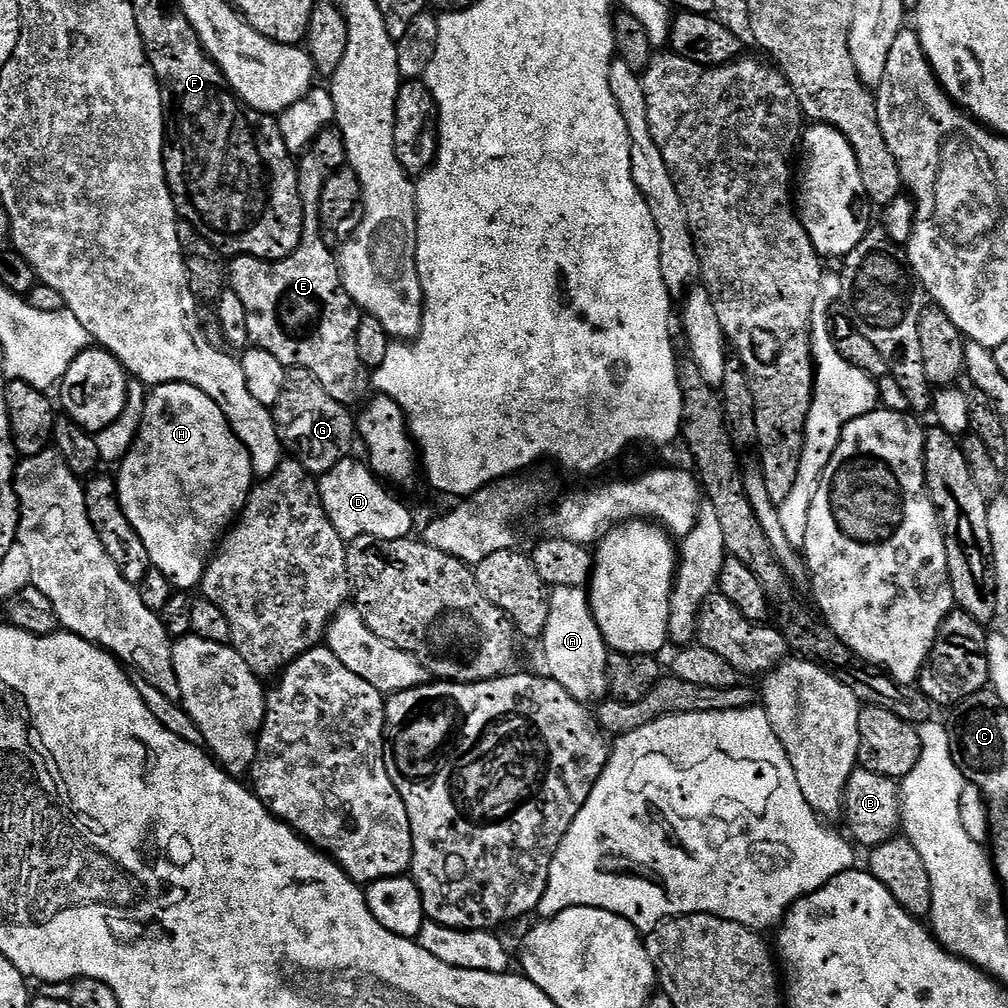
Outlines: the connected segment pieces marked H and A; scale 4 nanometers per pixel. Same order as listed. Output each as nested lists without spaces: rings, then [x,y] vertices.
[[[189,384],[155,385],[147,393],[144,401],[144,417],[140,423],[140,429],[130,446],[130,450],[124,455],[124,459],[120,461],[118,471],[120,473],[115,473],[114,479],[122,502],[122,510],[126,514],[126,518],[130,518],[138,538],[142,538],[142,542],[146,542],[146,550],[152,559],[152,566],[162,574],[166,574],[166,578],[172,584],[173,589],[195,589],[200,581],[204,579],[204,572],[208,569],[208,562],[212,559],[220,541],[224,539],[228,529],[232,527],[234,521],[243,512],[244,504],[248,501],[248,496],[252,493],[254,487],[252,459],[244,443],[237,438],[234,430],[229,426],[226,414],[222,414],[218,402],[214,402],[214,398],[202,394],[202,390],[198,390],[198,386],[190,386]]]
[[[554,588],[551,589],[548,605],[552,613],[546,622],[546,630],[542,637],[544,660],[548,663],[547,675],[558,681],[578,702],[589,706],[595,705],[609,695],[608,657],[610,649],[604,642],[604,636],[598,630],[598,622],[592,613],[589,593],[584,588]]]

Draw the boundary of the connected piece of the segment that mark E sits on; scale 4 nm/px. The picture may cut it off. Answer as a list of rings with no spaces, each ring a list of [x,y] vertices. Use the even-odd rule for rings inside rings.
[[[331,127],[319,135],[298,160],[298,186],[300,195],[304,198],[304,236],[300,239],[300,245],[284,260],[237,256],[227,265],[226,280],[230,291],[238,294],[238,298],[242,298],[242,306],[246,306],[248,339],[255,347],[274,354],[274,358],[278,358],[278,362],[282,362],[286,369],[310,370],[310,374],[314,374],[318,382],[322,382],[326,394],[330,394],[334,402],[360,406],[370,396],[370,368],[364,365],[364,360],[360,357],[360,344],[356,341],[362,313],[344,288],[337,253],[328,248],[320,237],[320,195],[332,173],[345,167],[349,160],[350,153],[346,150],[339,130]]]

